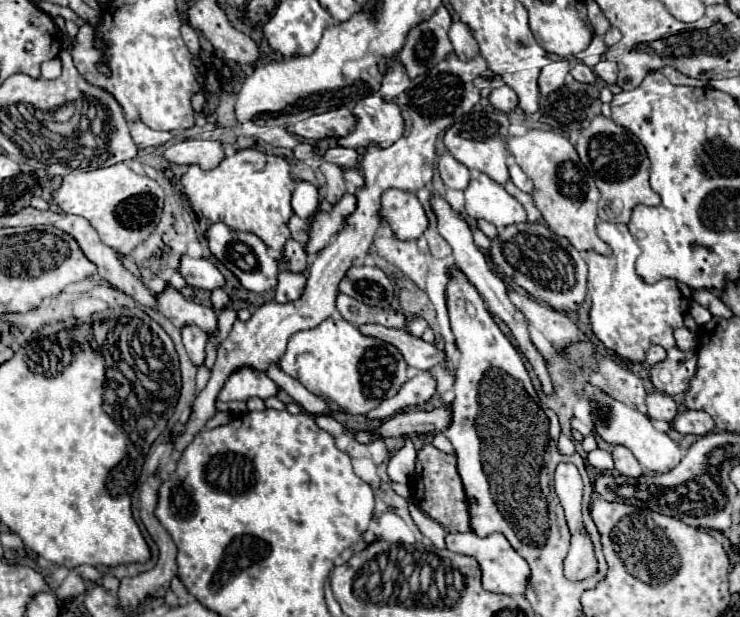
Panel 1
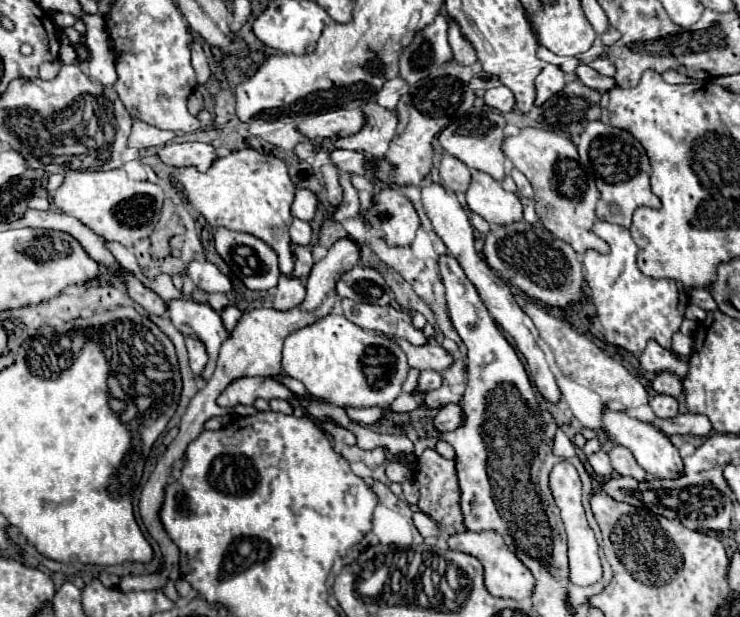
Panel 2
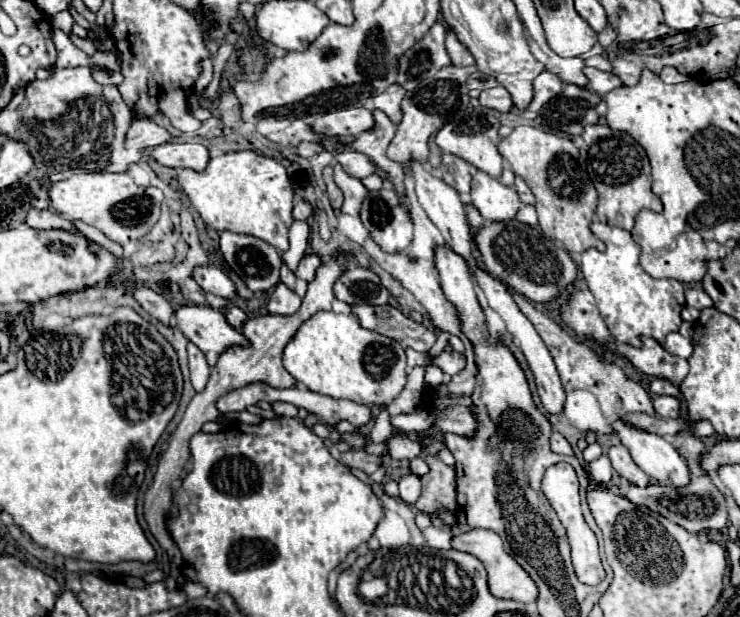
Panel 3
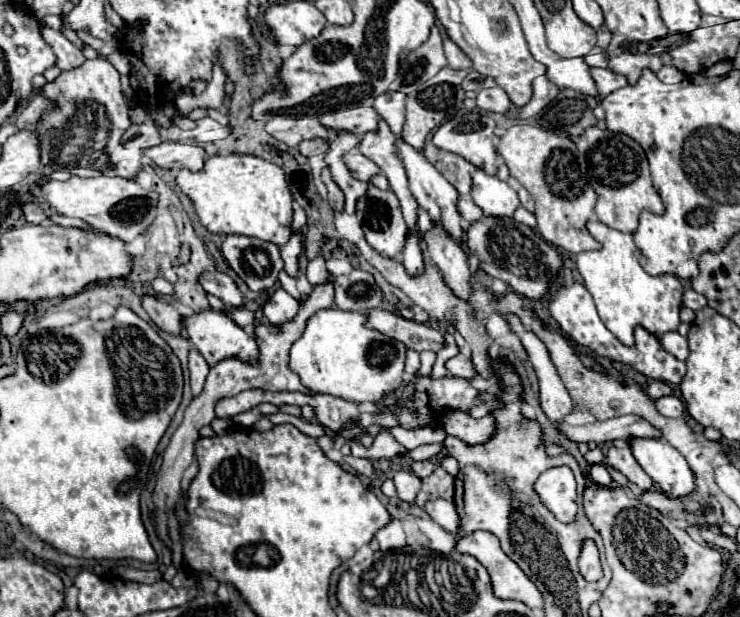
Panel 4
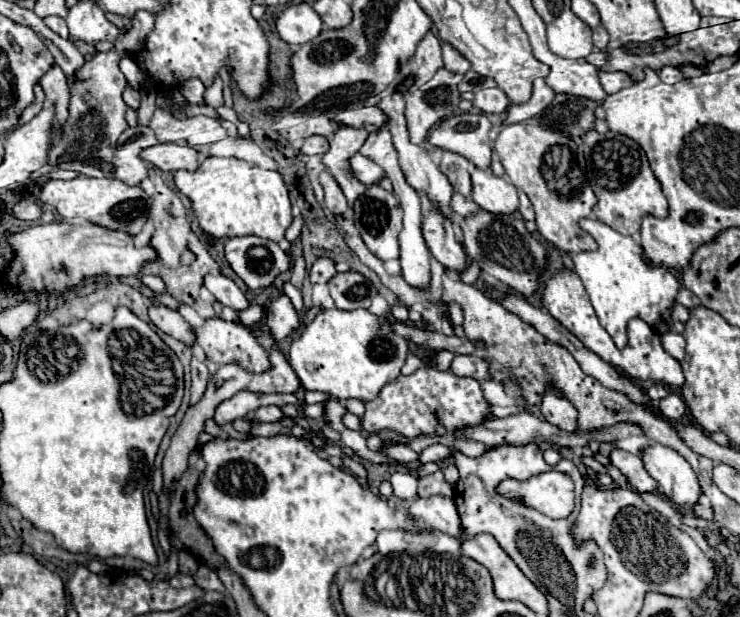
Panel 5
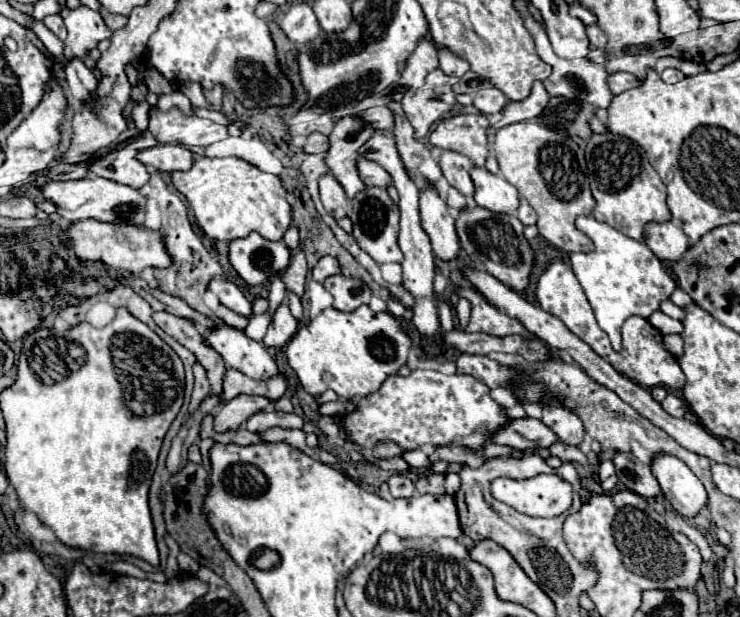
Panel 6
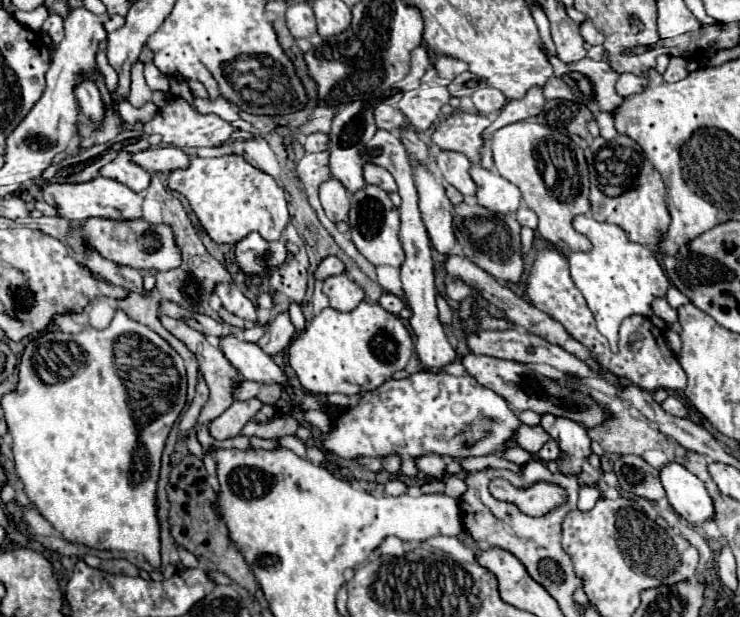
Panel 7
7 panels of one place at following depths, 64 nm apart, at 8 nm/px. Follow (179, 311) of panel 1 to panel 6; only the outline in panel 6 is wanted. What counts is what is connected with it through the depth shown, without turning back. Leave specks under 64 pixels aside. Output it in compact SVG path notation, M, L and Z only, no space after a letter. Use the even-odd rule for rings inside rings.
M220 324L210 330L206 342L220 352L230 368L236 368L254 380L268 380L278 374L278 366L268 350L262 348L260 342L250 340L242 330Z

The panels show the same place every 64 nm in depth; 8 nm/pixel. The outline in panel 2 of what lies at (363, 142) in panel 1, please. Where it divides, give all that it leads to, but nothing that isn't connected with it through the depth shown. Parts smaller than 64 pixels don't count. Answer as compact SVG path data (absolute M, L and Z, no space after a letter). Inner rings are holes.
M368 102L362 112L368 116L368 124L356 136L340 138L336 148L356 150L376 160L384 160L388 144L396 136L398 116L386 108L380 108L376 102Z

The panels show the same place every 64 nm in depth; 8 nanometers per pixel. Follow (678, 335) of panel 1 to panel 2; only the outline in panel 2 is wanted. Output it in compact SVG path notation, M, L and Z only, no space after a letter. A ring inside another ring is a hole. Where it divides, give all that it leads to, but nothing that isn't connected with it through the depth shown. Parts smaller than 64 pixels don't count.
M676 332L672 336L672 352L678 354L678 356L690 356L692 354L692 348L694 348L694 342L690 336L684 336L682 332Z

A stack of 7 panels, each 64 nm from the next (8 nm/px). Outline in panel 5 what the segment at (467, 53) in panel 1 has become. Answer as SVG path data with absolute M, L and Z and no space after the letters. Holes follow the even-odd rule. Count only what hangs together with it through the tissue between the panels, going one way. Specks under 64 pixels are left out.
M442 44L442 60L444 60L444 68L450 72L466 74L470 70L468 60L464 60L464 56L460 56L460 52L456 52L456 48L452 48L450 44Z

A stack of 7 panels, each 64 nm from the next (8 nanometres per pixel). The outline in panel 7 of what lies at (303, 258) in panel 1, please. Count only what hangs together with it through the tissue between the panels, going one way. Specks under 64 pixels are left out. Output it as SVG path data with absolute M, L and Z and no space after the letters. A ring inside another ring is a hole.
M328 256L320 262L318 270L316 270L316 280L326 280L330 276L336 276L336 274L342 274L344 272L344 262L338 260L336 256Z

